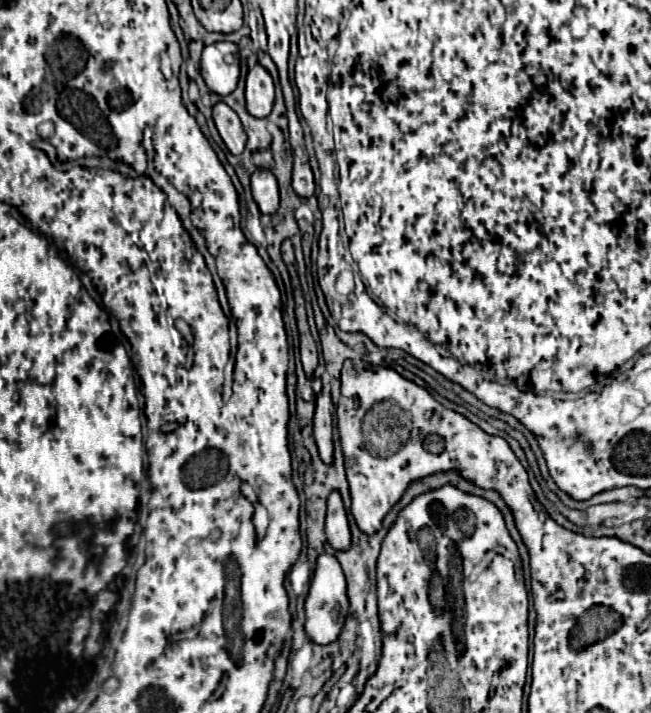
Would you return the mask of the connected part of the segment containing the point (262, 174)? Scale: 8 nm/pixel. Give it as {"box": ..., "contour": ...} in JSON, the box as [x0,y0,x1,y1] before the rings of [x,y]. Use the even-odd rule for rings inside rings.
{"box":[251,169,279,213],"contour":[[[255,169],[251,175],[251,193],[261,213],[275,213],[279,207],[279,189],[277,179],[269,169]]]}

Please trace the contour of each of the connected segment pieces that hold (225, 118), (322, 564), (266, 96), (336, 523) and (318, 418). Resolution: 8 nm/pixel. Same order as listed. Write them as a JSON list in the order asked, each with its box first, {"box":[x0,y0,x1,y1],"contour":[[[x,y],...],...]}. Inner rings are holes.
[{"box":[213,101,247,155],"contour":[[[219,101],[215,107],[213,107],[213,121],[217,125],[217,131],[221,135],[221,139],[225,141],[227,149],[233,153],[233,155],[239,155],[245,147],[245,141],[247,141],[247,135],[241,127],[241,121],[237,117],[237,113],[225,105],[223,101]]]},{"box":[305,553,349,645],"contour":[[[321,553],[317,557],[317,567],[315,567],[315,573],[311,579],[311,589],[305,599],[305,617],[307,617],[305,633],[307,633],[307,637],[317,645],[333,643],[345,623],[347,613],[349,613],[349,601],[347,601],[347,585],[345,585],[341,565],[333,555]]]},{"box":[245,65,275,117],"contour":[[[255,65],[247,75],[247,87],[245,87],[245,101],[247,111],[253,117],[267,117],[271,113],[275,99],[275,87],[271,75],[261,67]]]},{"box":[325,491,351,551],"contour":[[[333,491],[327,499],[327,519],[325,519],[327,541],[333,549],[345,551],[351,545],[351,533],[347,525],[347,515],[339,491]]]},{"box":[313,397,333,463],"contour":[[[319,397],[317,401],[317,409],[315,409],[315,417],[313,417],[313,435],[315,435],[315,443],[319,447],[319,455],[325,463],[333,461],[333,403],[329,397]]]}]

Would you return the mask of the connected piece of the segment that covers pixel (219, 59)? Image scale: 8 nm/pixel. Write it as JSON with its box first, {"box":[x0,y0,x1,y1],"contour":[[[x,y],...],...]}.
{"box":[201,41,239,97],"contour":[[[229,41],[207,45],[201,57],[201,77],[205,79],[207,87],[221,97],[235,91],[239,81],[237,45]]]}

